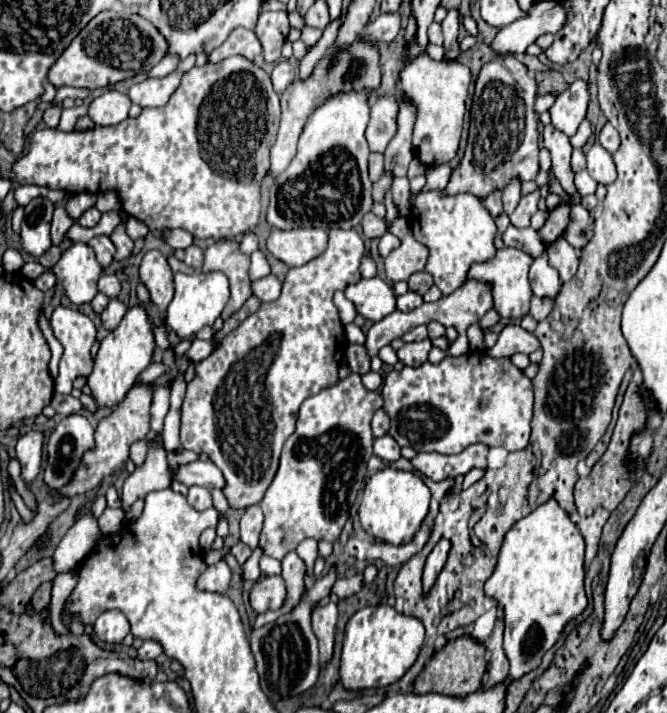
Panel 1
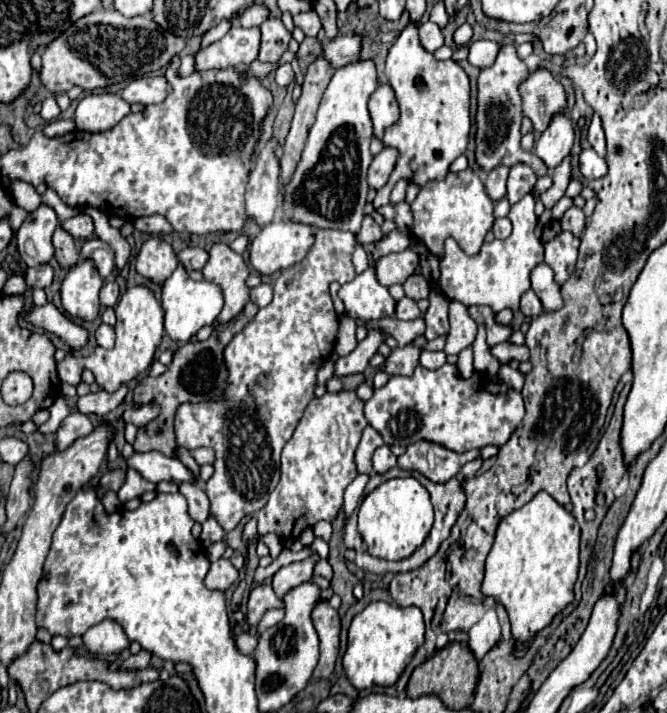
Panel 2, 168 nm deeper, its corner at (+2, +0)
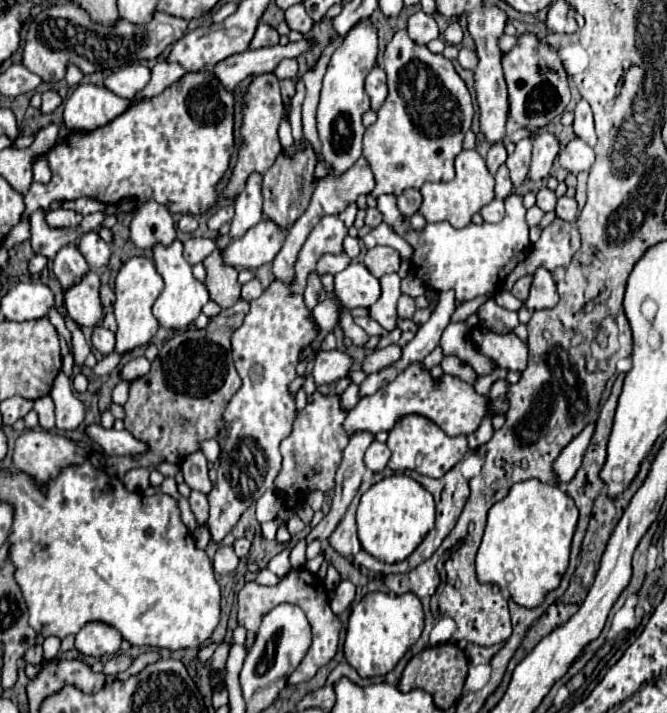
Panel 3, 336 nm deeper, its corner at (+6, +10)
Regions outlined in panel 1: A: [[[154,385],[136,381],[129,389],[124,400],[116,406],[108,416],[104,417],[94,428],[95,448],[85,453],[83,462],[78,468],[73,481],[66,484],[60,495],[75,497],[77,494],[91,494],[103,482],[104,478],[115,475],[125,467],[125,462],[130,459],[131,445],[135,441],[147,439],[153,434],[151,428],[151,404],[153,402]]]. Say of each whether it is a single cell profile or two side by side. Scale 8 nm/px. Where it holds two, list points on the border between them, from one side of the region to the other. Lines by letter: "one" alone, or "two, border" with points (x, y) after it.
A: one

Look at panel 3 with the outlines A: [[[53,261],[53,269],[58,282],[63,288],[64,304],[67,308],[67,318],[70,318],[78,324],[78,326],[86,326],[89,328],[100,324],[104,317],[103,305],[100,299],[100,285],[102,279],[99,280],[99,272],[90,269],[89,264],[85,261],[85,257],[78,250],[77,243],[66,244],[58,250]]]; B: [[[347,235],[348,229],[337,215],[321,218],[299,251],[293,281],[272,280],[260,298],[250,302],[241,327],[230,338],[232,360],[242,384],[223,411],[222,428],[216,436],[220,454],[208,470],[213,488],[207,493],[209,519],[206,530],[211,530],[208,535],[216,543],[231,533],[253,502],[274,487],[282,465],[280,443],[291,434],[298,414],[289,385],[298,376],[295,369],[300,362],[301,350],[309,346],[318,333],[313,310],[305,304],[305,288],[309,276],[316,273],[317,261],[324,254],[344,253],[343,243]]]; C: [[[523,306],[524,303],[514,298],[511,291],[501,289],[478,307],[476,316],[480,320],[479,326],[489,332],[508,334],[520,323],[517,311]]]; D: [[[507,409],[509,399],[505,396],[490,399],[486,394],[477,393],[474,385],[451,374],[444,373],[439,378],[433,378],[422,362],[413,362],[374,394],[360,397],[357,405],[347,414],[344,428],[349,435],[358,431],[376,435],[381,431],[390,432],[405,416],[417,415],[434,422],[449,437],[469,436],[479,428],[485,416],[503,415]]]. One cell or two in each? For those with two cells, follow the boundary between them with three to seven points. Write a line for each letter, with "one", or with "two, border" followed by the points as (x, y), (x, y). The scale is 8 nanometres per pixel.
A: two, border (90, 269), (76, 281), (63, 289)
B: one
C: two, border (494, 297), (493, 299), (496, 303), (516, 311)
D: one

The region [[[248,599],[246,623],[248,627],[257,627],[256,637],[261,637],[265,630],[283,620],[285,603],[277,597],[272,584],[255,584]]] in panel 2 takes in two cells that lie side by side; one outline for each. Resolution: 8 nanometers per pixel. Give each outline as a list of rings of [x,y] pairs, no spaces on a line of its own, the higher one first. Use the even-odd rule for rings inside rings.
[[[255,584],[247,600],[246,623],[248,627],[258,626],[263,615],[272,609],[284,609],[284,600],[277,597],[272,584]]]
[[[272,609],[269,610],[263,615],[261,621],[259,622],[257,627],[257,635],[256,637],[261,637],[261,634],[268,630],[269,627],[276,626],[278,622],[283,620],[285,614],[285,609]]]

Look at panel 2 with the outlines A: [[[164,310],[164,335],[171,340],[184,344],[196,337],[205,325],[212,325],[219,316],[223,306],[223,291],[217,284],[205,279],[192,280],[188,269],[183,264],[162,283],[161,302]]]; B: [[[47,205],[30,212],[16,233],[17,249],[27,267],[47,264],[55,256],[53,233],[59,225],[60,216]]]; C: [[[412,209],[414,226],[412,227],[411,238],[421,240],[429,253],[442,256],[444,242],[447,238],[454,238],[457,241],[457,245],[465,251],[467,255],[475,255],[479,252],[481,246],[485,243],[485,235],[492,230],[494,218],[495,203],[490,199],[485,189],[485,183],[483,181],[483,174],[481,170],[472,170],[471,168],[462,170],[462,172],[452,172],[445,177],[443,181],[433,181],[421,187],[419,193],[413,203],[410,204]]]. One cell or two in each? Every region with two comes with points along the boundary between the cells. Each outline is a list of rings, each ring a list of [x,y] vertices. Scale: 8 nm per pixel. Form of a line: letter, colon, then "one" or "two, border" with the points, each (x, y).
A: one
B: one
C: one

